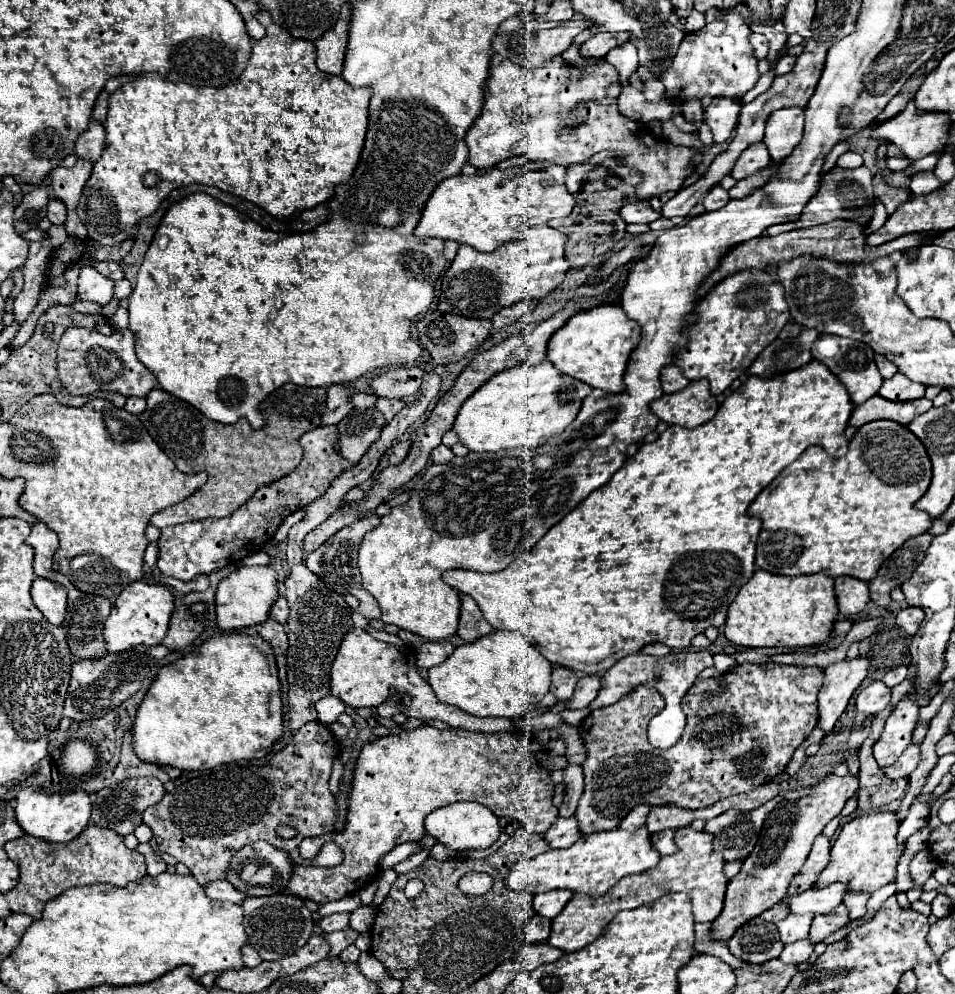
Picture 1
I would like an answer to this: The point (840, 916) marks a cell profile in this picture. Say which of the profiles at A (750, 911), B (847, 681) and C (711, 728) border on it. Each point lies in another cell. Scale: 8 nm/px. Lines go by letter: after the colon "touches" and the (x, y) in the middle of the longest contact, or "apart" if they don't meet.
A: apart
B: apart
C: apart

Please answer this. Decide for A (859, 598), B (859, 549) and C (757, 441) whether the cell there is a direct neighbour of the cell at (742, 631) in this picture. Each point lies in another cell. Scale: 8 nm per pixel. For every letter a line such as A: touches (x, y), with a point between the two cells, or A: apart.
A: touches (835, 597)
B: touches (795, 575)
C: touches (736, 595)

